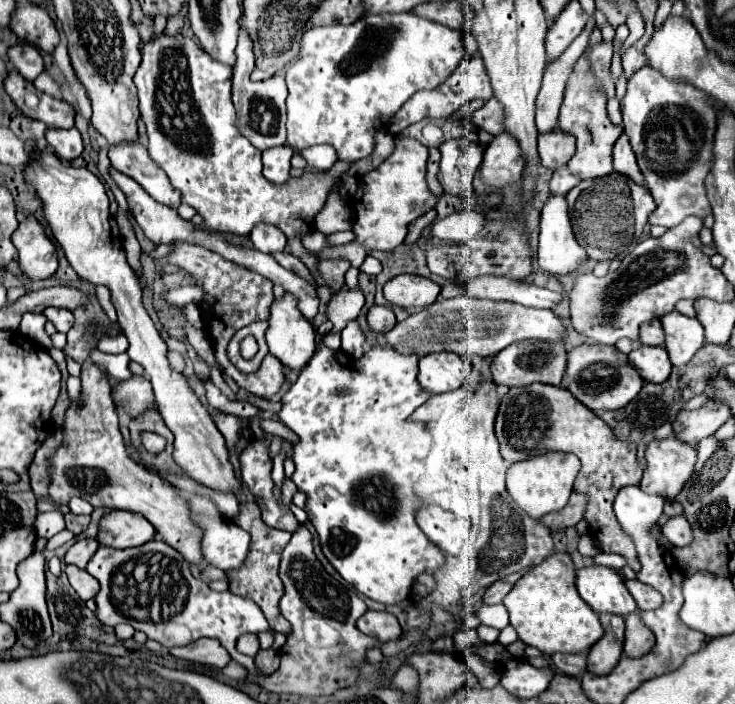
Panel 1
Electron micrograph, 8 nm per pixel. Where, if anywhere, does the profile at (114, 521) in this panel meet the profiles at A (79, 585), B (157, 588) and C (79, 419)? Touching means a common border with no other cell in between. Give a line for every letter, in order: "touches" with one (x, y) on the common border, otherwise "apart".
A: apart
B: touches (126, 548)
C: touches (138, 514)

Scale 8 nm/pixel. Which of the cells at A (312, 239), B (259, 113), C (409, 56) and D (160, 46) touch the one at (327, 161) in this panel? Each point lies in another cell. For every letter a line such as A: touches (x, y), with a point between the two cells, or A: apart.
A: apart
B: apart
C: touches (324, 143)
D: touches (325, 170)

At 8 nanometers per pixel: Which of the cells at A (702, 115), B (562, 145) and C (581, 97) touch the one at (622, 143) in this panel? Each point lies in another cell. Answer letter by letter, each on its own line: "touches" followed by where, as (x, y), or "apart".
A: touches (635, 156)
B: apart
C: touches (612, 149)

